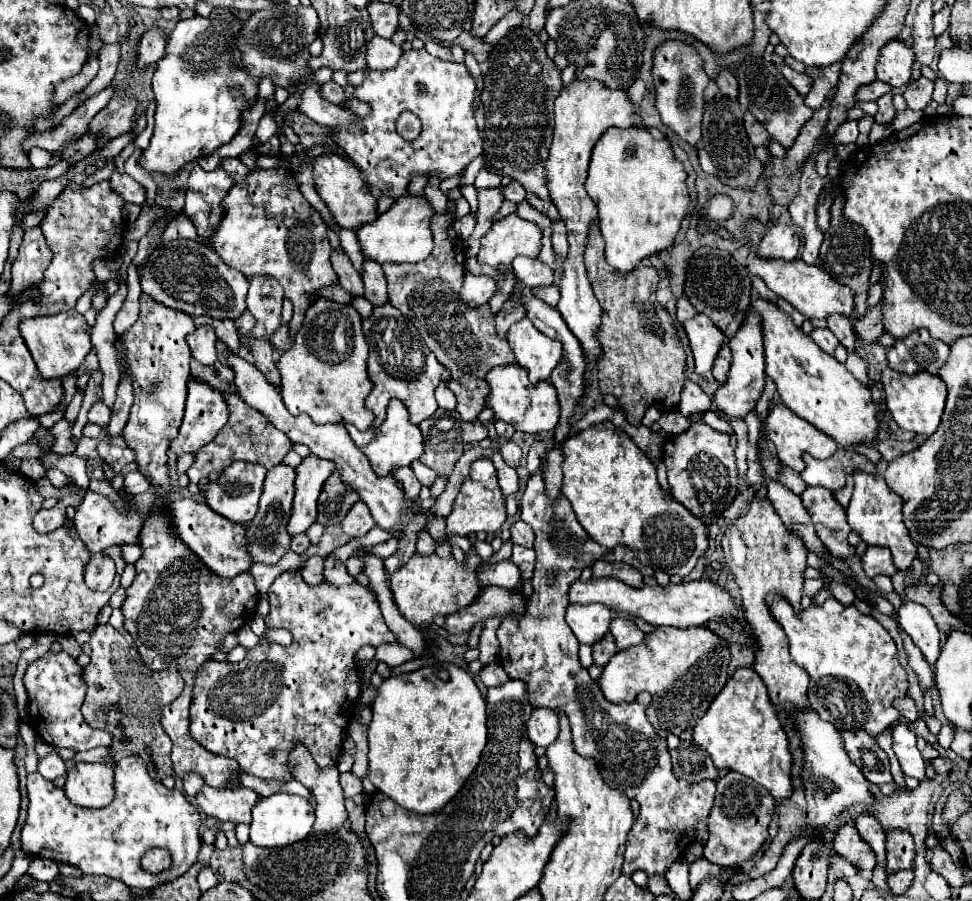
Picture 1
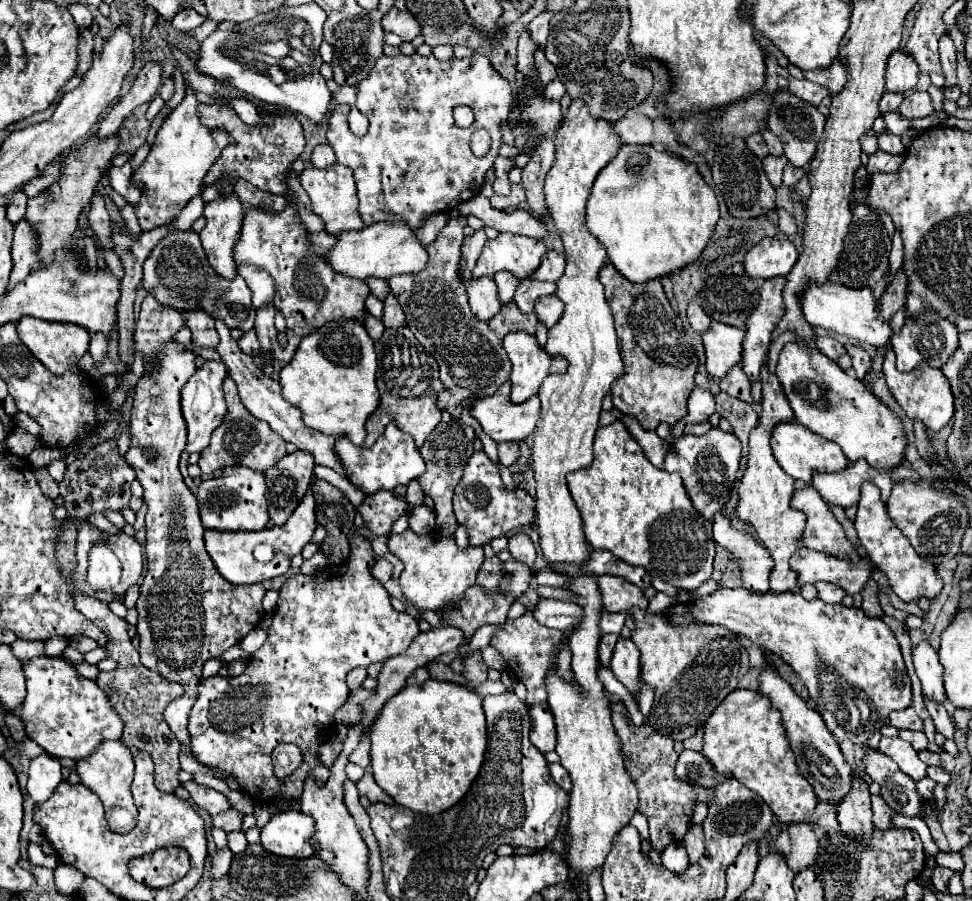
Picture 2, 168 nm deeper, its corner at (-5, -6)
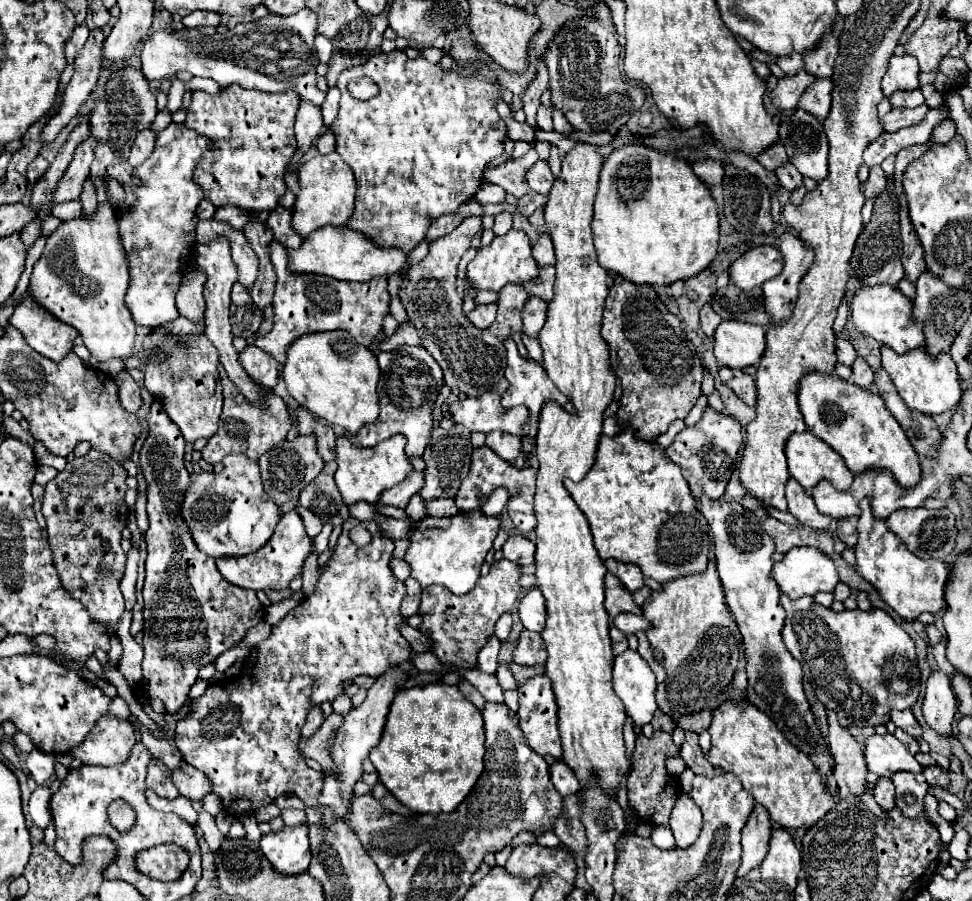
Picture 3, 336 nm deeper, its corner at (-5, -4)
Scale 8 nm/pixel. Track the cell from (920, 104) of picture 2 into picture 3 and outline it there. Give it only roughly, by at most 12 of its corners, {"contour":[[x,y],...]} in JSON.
{"contour":[[926,104],[892,108],[882,116],[884,132],[922,122]]}

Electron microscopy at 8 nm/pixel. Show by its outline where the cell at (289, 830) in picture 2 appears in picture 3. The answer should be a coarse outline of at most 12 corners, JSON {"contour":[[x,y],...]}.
{"contour":[[308,826],[262,836],[260,848],[284,876],[308,870]]}

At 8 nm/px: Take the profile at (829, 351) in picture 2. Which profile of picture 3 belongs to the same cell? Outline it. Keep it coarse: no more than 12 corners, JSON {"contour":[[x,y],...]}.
{"contour":[[836,340],[838,362],[850,366],[856,360],[848,340]]}

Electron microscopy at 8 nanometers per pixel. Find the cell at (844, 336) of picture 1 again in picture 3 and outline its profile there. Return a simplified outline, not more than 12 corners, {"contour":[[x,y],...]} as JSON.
{"contour":[[864,358],[852,364],[852,382],[872,388],[874,372]]}

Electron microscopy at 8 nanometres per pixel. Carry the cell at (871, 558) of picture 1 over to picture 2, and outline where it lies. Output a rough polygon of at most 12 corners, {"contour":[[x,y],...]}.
{"contour":[[802,548],[790,566],[798,586],[824,580],[848,594],[862,592],[876,570]]}

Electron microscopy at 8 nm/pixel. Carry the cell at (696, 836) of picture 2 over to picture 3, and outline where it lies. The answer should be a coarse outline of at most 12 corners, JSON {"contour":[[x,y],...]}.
{"contour":[[688,794],[672,808],[670,828],[678,848],[700,836],[702,812]]}

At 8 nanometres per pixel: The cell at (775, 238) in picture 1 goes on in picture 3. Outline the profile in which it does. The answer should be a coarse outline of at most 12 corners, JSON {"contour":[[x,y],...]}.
{"contour":[[758,246],[730,264],[740,290],[762,286],[782,270],[774,246]]}

